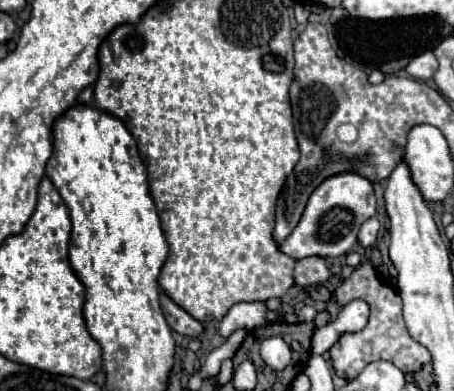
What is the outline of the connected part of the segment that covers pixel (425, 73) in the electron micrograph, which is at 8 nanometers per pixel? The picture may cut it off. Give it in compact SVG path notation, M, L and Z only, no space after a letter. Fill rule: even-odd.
M424 52L420 56L416 56L408 66L406 66L406 72L416 78L416 80L428 80L434 76L434 72L438 70L438 62L434 58L432 52Z

